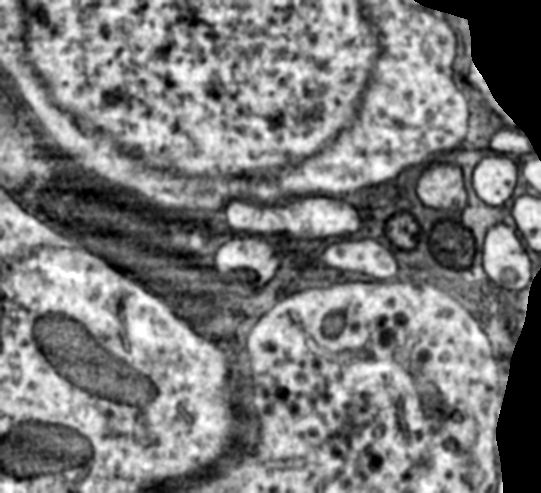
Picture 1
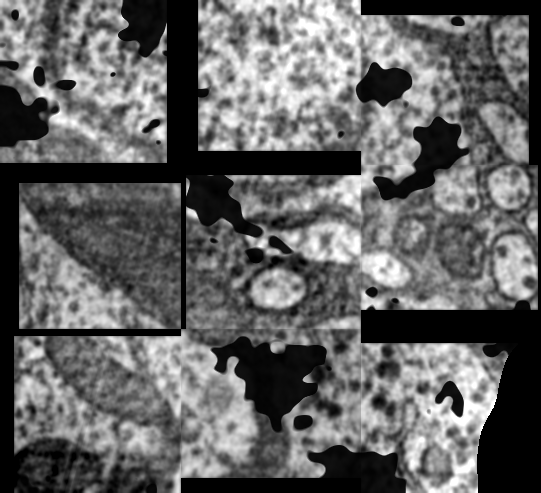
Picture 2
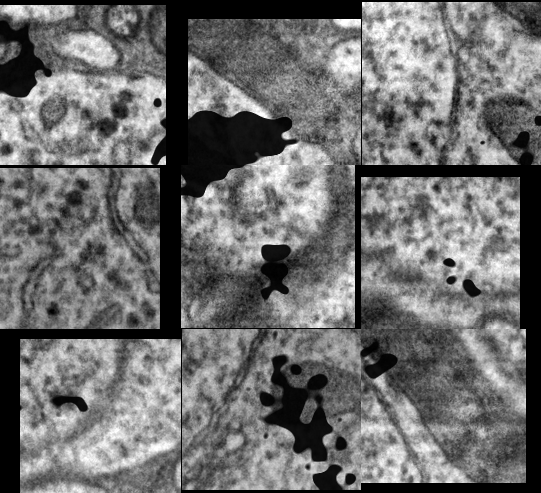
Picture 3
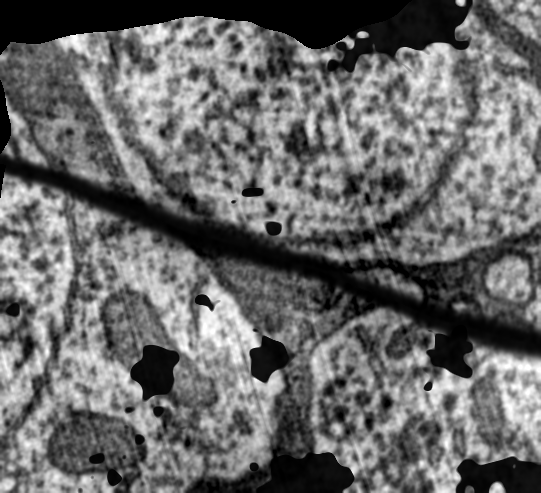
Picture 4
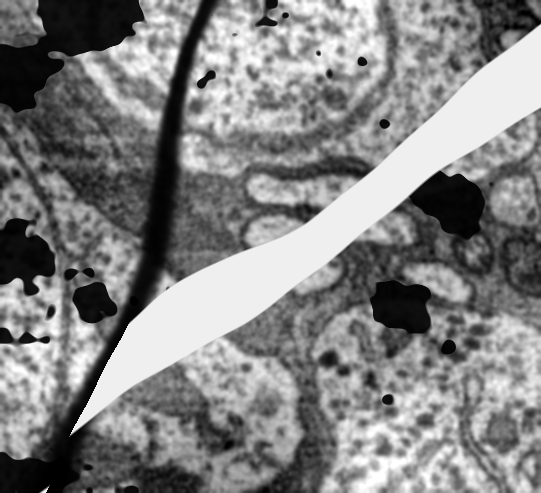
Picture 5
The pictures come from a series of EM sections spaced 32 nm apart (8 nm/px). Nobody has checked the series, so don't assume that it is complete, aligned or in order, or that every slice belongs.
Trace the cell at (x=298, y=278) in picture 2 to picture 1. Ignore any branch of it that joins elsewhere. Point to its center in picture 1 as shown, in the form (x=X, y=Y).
(x=246, y=266)

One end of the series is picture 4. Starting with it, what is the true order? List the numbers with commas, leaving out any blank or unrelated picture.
4, 1, 3, 5, 2

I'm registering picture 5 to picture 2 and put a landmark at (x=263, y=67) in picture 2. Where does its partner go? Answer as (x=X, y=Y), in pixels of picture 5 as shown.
(x=248, y=38)

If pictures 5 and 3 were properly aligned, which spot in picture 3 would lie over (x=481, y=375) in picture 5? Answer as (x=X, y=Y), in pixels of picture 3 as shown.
(x=130, y=146)

